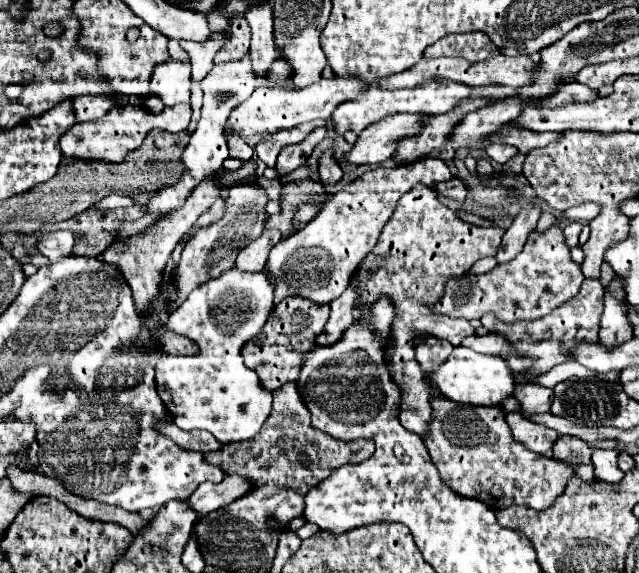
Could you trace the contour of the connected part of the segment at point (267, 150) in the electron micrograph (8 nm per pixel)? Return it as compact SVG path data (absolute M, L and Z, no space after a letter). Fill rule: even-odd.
M316 119L307 123L301 123L293 129L287 129L287 131L279 131L275 135L269 135L269 137L263 137L257 147L255 147L255 155L267 163L269 167L275 167L275 159L279 155L279 151L289 145L289 143L299 143L301 139L305 139L315 129L315 127L325 126L326 120Z

